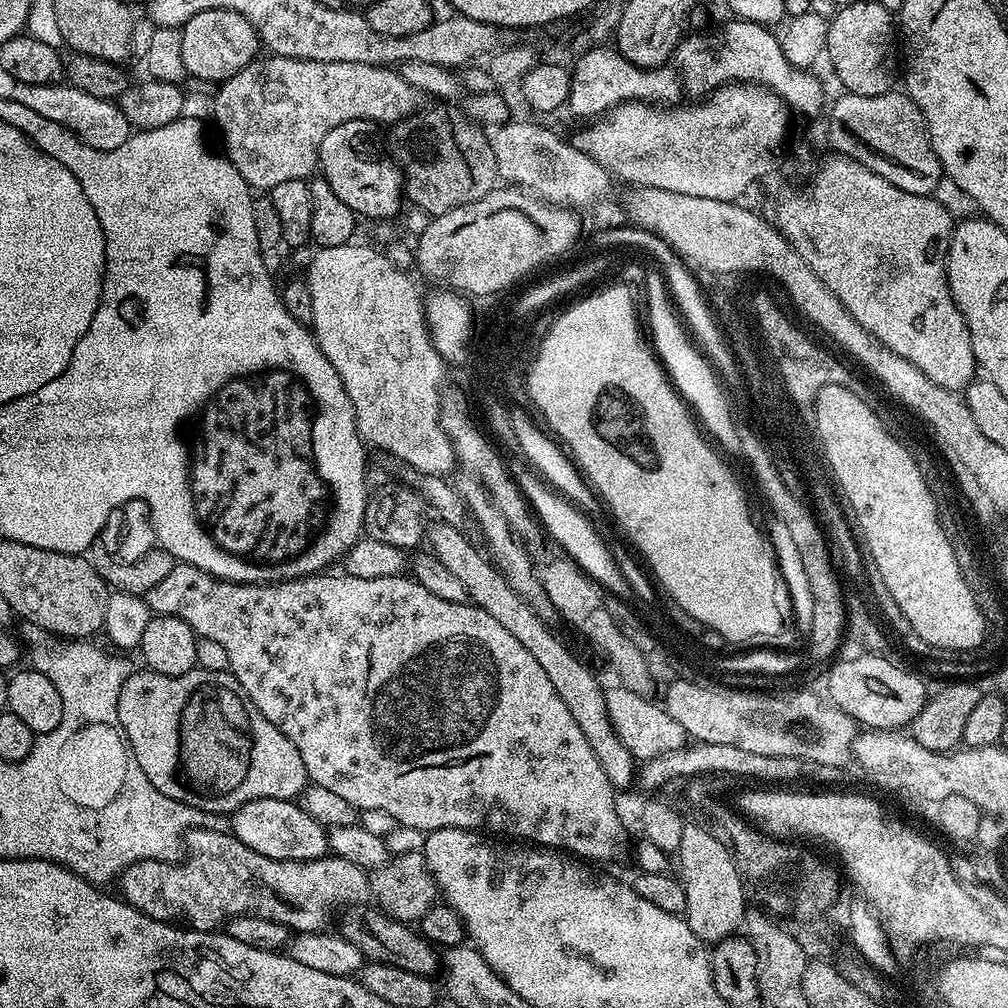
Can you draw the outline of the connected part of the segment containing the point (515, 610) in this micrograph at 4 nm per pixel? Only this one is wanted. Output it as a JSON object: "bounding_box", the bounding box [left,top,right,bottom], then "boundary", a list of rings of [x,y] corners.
{"bounding_box":[426,523,638,789],"boundary":[[[435,523],[426,528],[427,551],[462,581],[471,603],[486,610],[490,618],[495,618],[513,638],[518,638],[518,642],[526,646],[526,650],[530,650],[530,654],[534,654],[534,659],[538,661],[538,666],[542,666],[546,678],[554,682],[558,698],[566,702],[570,718],[574,718],[574,722],[578,722],[578,730],[586,734],[586,742],[590,742],[590,750],[594,750],[594,758],[598,758],[602,770],[606,770],[606,778],[610,778],[613,789],[628,788],[632,780],[634,784],[638,776],[638,761],[630,754],[630,750],[626,750],[611,725],[604,702],[605,689],[600,688],[595,674],[544,626],[543,620],[532,610],[533,605],[512,589],[508,580],[501,575],[500,569],[460,533],[463,531],[457,525]]]}

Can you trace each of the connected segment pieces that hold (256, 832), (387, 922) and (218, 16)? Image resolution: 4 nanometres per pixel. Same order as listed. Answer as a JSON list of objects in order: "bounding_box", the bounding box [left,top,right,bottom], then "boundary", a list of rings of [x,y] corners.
[{"bounding_box":[230,798,329,860],"boundary":[[[258,798],[254,802],[246,802],[246,806],[242,806],[236,812],[231,813],[230,831],[243,844],[250,846],[250,850],[258,850],[258,854],[266,854],[266,858],[274,858],[275,860],[313,860],[314,858],[329,855],[326,829],[318,822],[314,822],[314,818],[310,818],[310,814],[306,814],[306,810],[302,810],[299,803],[291,800]]]},{"bounding_box":[338,906,437,978],"boundary":[[[370,906],[349,908],[341,916],[344,917],[340,920],[340,928],[338,927],[339,935],[356,946],[364,955],[365,961],[398,966],[398,970],[408,970],[410,974],[418,976],[432,978],[435,977],[435,972],[437,975],[437,949],[429,944],[415,927],[393,920],[391,916],[385,916],[383,912]]]},{"bounding_box":[179,10,262,80],"boundary":[[[202,10],[202,14],[194,14],[194,18],[190,18],[190,22],[186,22],[179,31],[181,58],[187,75],[197,76],[200,80],[229,80],[251,60],[257,59],[262,48],[254,26],[250,26],[250,22],[242,18],[242,14],[234,14],[234,10]]]}]

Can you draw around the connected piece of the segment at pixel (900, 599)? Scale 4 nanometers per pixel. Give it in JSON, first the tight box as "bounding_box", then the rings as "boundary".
{"bounding_box":[815,384,986,651],"boundary":[[[840,384],[821,386],[816,392],[815,405],[818,408],[818,434],[824,436],[826,446],[827,471],[836,479],[852,507],[852,516],[864,535],[868,556],[876,567],[873,568],[875,575],[880,576],[890,590],[914,634],[932,650],[973,651],[979,648],[986,637],[984,616],[958,568],[926,482],[905,445],[887,432],[886,424],[876,418],[865,403]]]}

